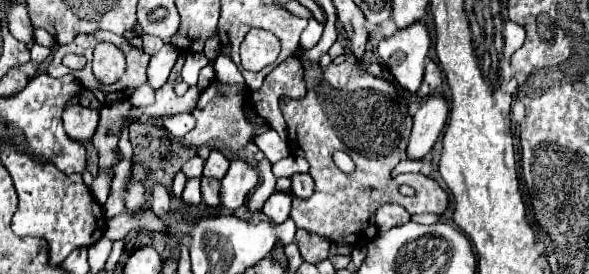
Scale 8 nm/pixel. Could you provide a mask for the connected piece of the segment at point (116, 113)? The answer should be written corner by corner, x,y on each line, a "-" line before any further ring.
113,101
111,105
105,105
101,109
101,121
99,127
91,139
91,143
99,151
99,167
107,171
111,177
115,175
115,165
119,163
117,155
117,143
123,125
133,125
139,123
139,117
129,117
131,115
131,101

